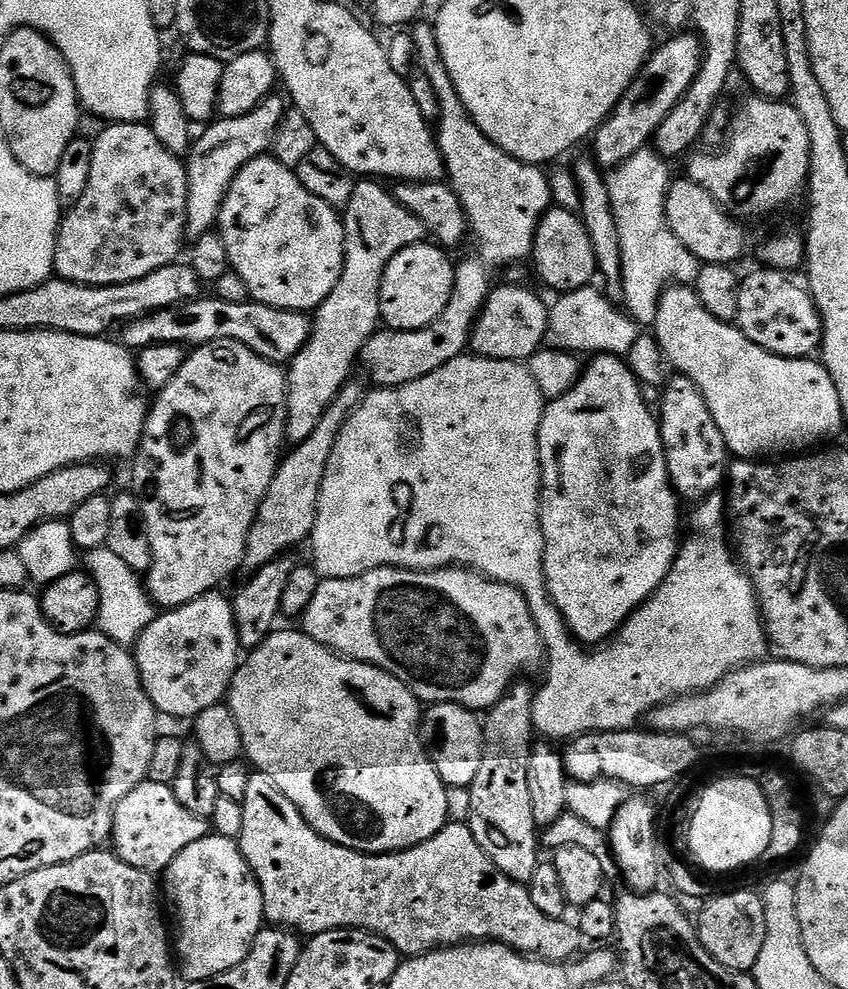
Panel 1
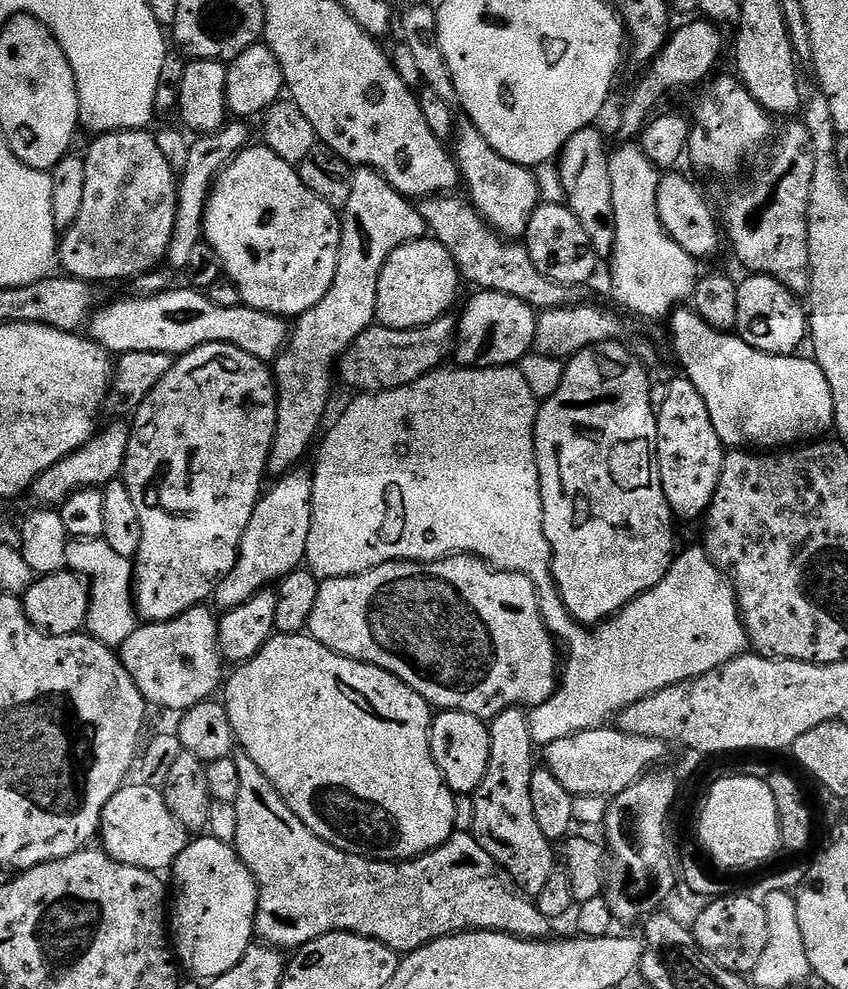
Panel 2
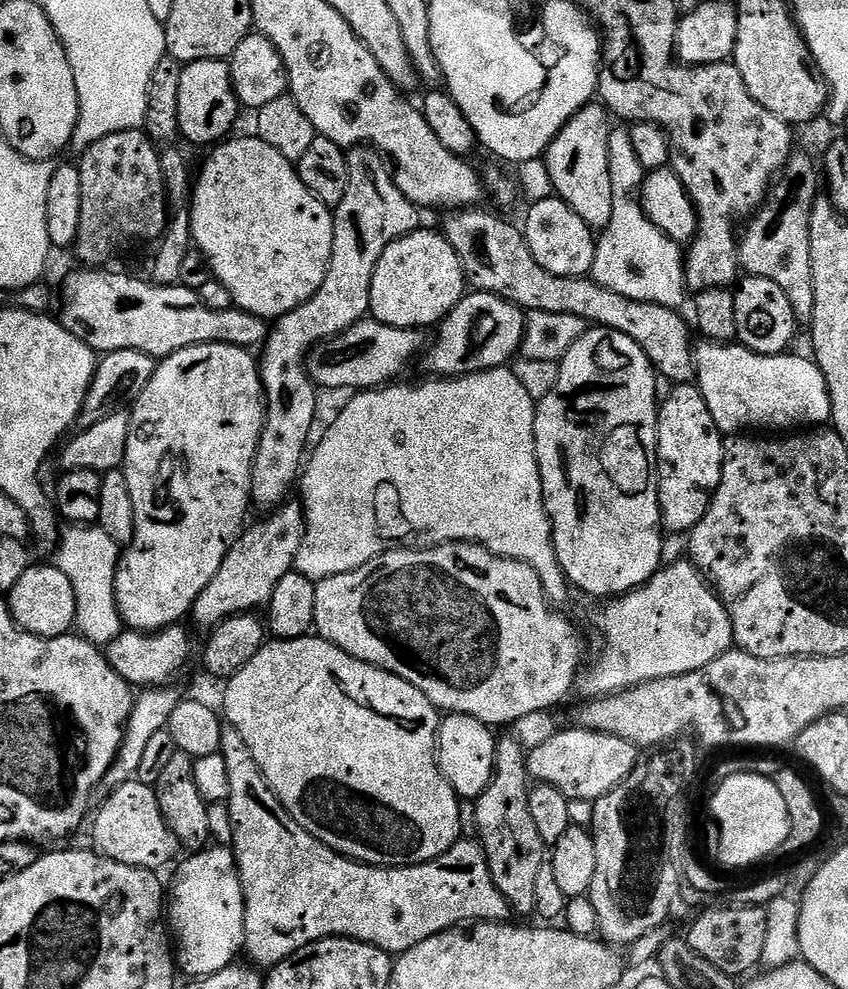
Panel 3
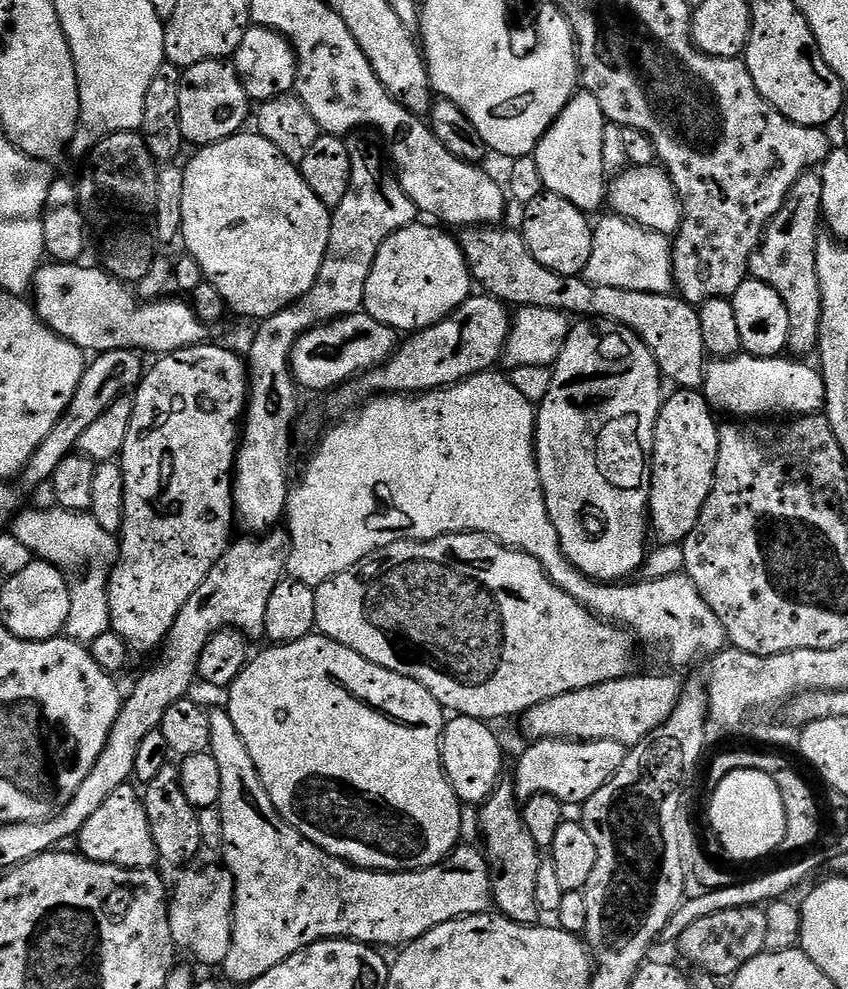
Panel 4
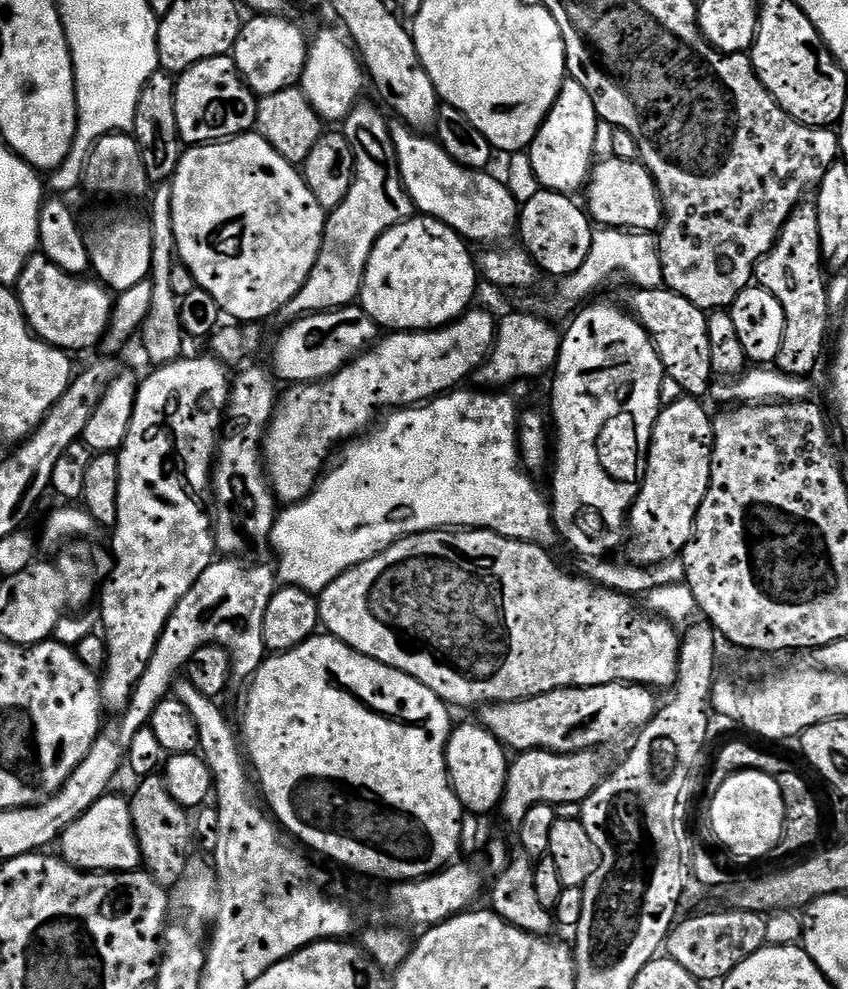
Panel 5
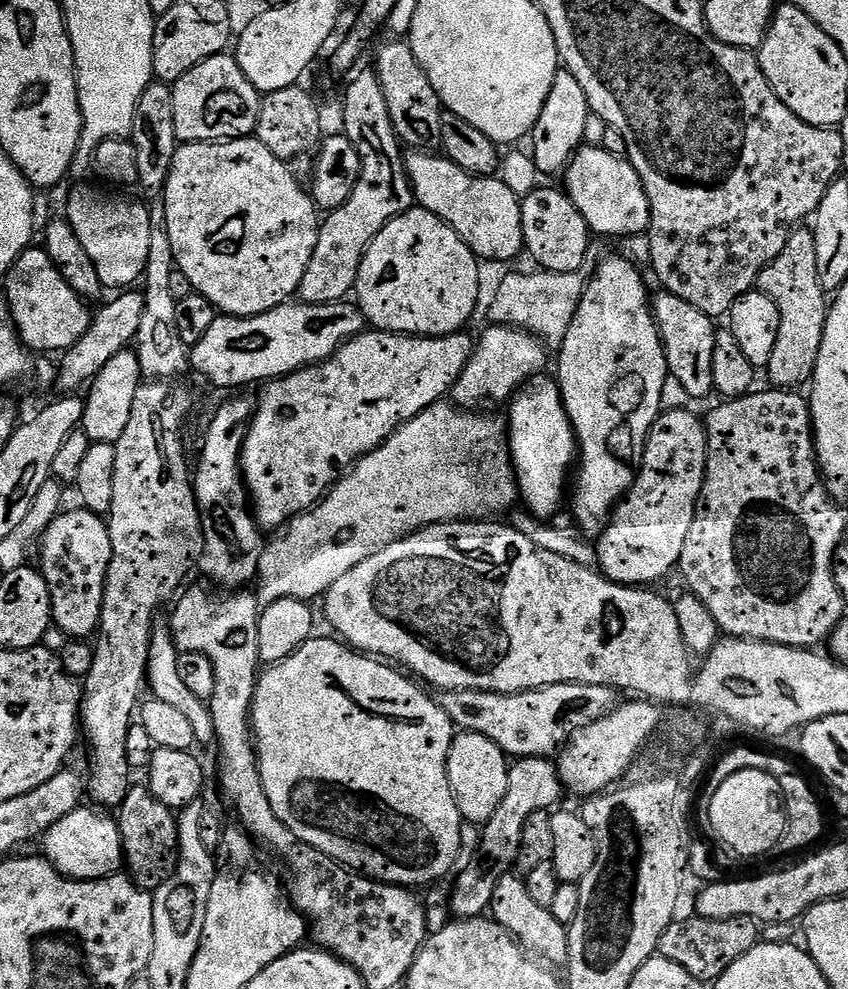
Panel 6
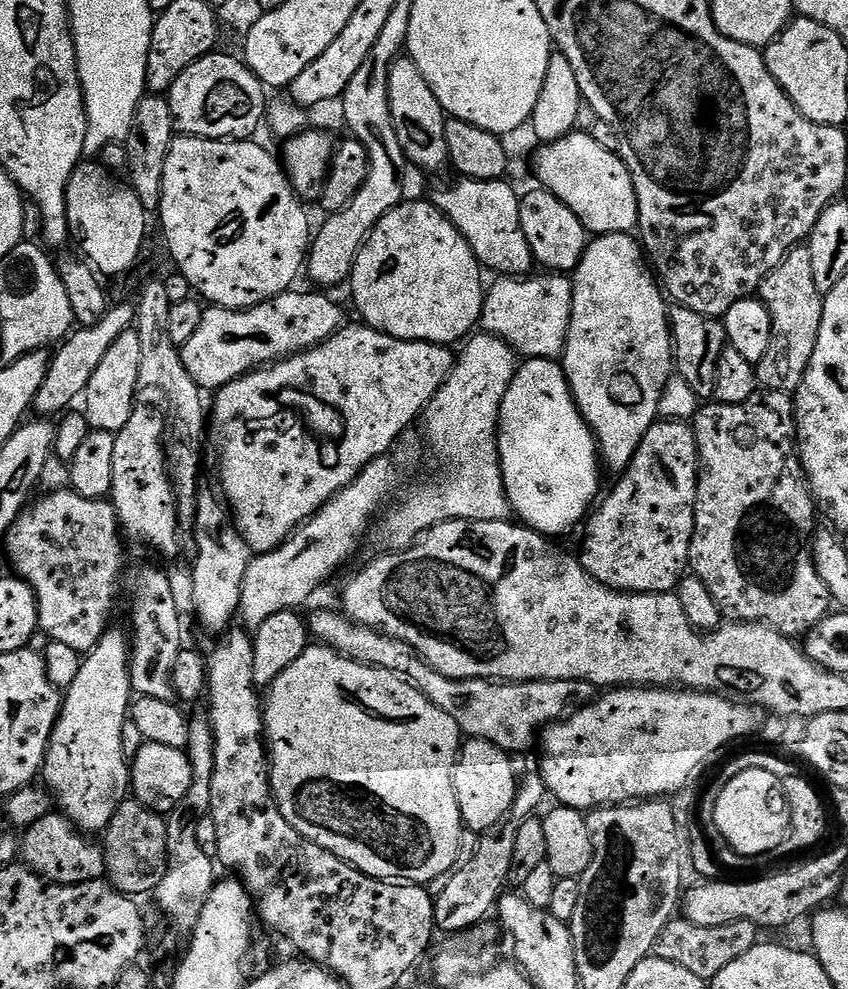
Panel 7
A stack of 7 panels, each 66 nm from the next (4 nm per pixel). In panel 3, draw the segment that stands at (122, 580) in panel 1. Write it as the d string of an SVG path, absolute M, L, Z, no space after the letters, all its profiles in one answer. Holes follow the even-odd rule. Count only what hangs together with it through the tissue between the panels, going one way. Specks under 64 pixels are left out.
M68 526L59 533L59 541L55 545L54 551L56 551L54 566L58 570L62 570L62 574L66 574L66 578L70 578L70 582L74 586L75 631L85 640L97 646L106 646L110 642L114 642L114 638L118 638L118 634L122 630L120 611L116 601L116 572L120 568L121 545L116 544L114 538L110 538L110 534L106 534L106 530L102 530L98 526Z

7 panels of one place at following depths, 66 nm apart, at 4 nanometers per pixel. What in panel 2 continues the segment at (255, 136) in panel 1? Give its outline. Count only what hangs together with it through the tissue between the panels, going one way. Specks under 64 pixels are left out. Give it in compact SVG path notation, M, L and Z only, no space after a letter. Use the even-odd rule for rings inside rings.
M228 122L216 132L209 132L193 139L190 143L190 155L186 162L186 170L178 174L176 197L178 210L174 210L174 234L170 238L166 264L173 273L183 273L184 268L194 250L204 240L204 211L208 205L208 196L212 185L220 177L220 172L235 158L243 148L249 147L248 128L244 122Z

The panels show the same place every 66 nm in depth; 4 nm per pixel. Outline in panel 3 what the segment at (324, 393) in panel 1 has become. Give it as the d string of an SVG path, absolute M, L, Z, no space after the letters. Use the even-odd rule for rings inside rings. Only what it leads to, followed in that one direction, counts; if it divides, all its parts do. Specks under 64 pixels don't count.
M357 146L347 153L347 158L350 186L346 186L346 198L334 210L334 250L326 278L305 304L271 325L258 356L260 380L264 383L264 424L253 458L250 500L255 507L257 504L267 510L275 510L289 499L288 491L293 491L310 448L308 435L316 424L318 388L306 371L309 352L369 315L370 286L378 258L382 258L390 242L421 227L421 209L398 190L396 177L381 153L371 146Z

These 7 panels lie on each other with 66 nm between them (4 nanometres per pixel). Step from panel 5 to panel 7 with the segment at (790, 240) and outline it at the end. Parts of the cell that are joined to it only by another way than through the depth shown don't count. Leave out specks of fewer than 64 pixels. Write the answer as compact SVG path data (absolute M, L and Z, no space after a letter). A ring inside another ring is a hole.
M797 246L789 250L784 261L760 283L758 298L770 310L772 323L770 350L766 350L766 358L756 365L759 387L770 392L795 393L810 366L810 358L814 358L824 309L824 296L818 286L814 286L808 247Z

